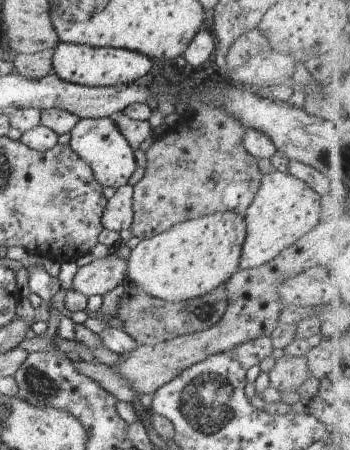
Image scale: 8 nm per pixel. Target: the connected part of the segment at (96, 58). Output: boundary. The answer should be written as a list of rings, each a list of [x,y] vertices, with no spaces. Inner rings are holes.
[[[59,42],[53,50],[52,66],[55,74],[64,82],[91,87],[111,87],[139,82],[145,75],[151,77],[151,69],[154,65],[154,60],[149,56],[128,49],[91,47]]]

